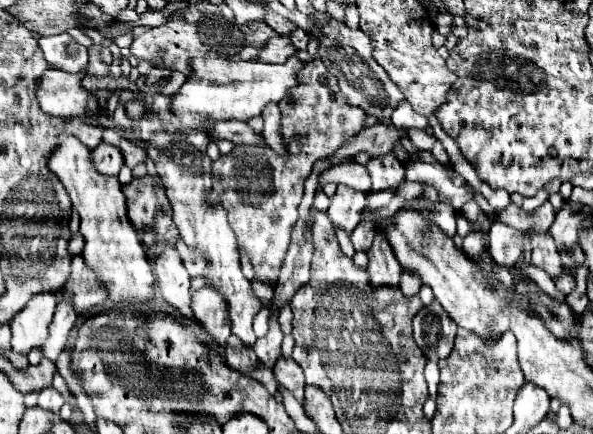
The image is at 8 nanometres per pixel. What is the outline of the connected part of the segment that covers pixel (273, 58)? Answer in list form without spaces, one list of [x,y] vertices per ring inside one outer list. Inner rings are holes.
[[[275,36],[267,42],[265,50],[261,50],[259,54],[259,62],[269,62],[269,64],[281,64],[287,62],[287,58],[291,58],[297,52],[297,48],[293,46],[289,36]]]

